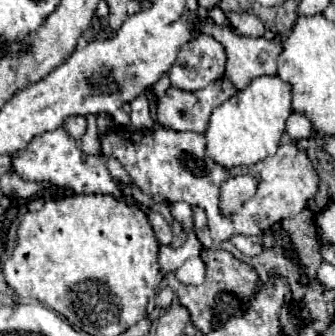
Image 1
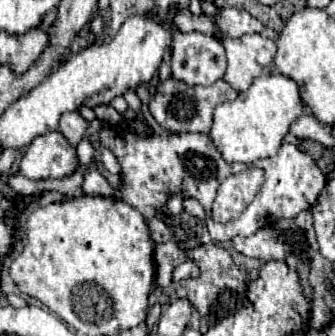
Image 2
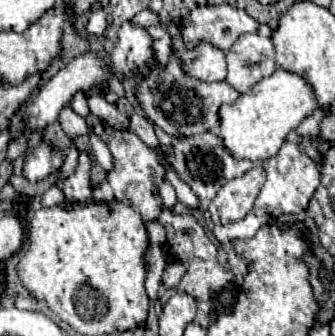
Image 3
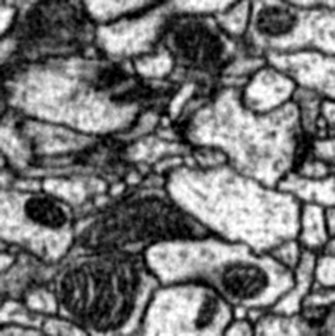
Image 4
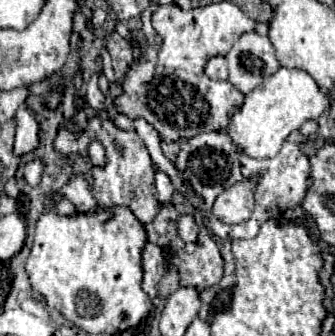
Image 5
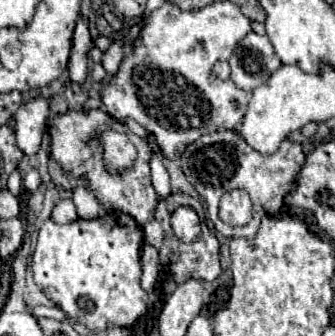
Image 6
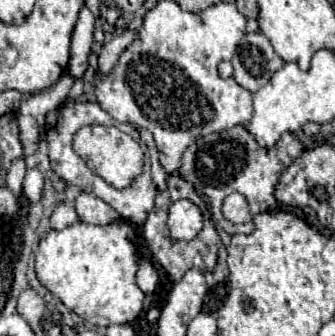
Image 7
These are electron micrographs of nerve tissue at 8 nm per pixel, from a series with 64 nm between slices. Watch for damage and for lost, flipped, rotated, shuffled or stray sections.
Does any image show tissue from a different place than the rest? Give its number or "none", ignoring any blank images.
4

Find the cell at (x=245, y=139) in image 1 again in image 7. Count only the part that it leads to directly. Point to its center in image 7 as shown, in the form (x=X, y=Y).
(x=295, y=97)

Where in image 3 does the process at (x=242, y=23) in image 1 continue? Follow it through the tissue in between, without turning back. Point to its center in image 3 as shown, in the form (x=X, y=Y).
(x=221, y=26)

